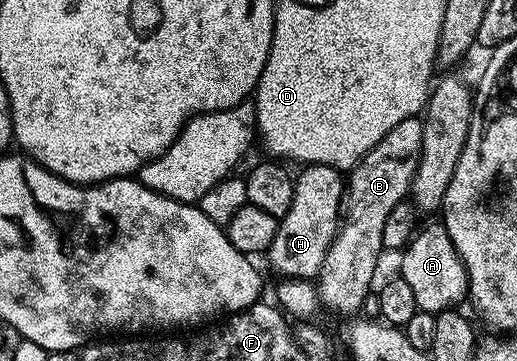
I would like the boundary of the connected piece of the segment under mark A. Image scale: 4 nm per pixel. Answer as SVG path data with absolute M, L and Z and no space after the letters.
M436 222L429 228L422 228L409 239L403 249L404 257L400 260L398 276L410 285L419 311L439 314L455 309L459 305L456 303L468 296L468 272L443 223Z

